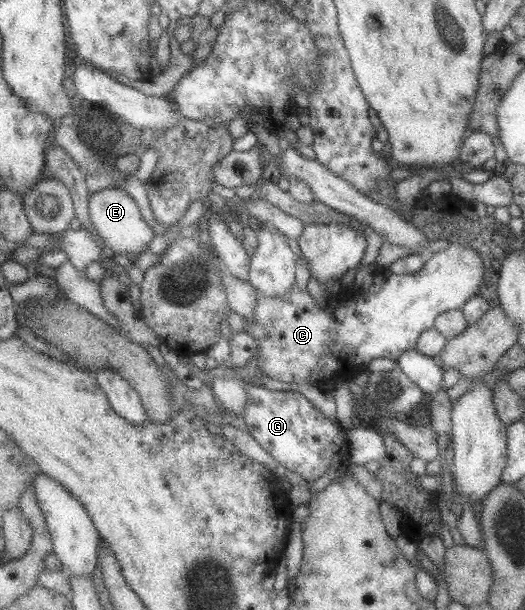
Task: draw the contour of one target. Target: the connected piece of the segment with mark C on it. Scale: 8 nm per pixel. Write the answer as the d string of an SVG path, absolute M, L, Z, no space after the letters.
M450 241L442 249L435 249L427 256L424 267L416 273L398 275L386 267L383 273L374 276L374 282L368 289L351 288L348 299L339 310L327 305L318 306L310 292L298 288L296 282L282 298L272 298L257 292L253 323L245 322L245 332L258 343L256 365L262 373L284 383L309 383L330 392L337 383L352 380L358 373L365 371L371 359L387 357L398 361L400 354L415 349L417 338L424 330L434 327L436 317L444 311L462 308L472 296L478 295L482 282L484 259L478 251L460 241Z

